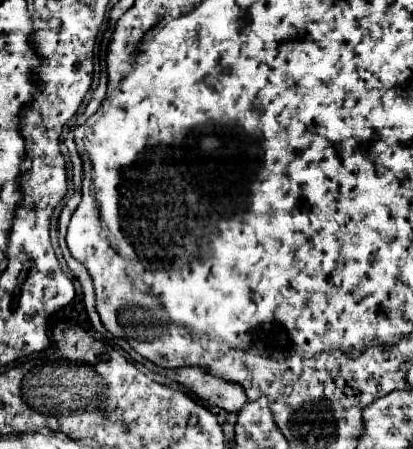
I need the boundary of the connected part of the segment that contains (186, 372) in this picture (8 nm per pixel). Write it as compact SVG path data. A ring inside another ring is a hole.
M177 368L177 382L185 384L195 396L225 412L239 412L247 404L247 396L239 384L215 378L203 368Z

